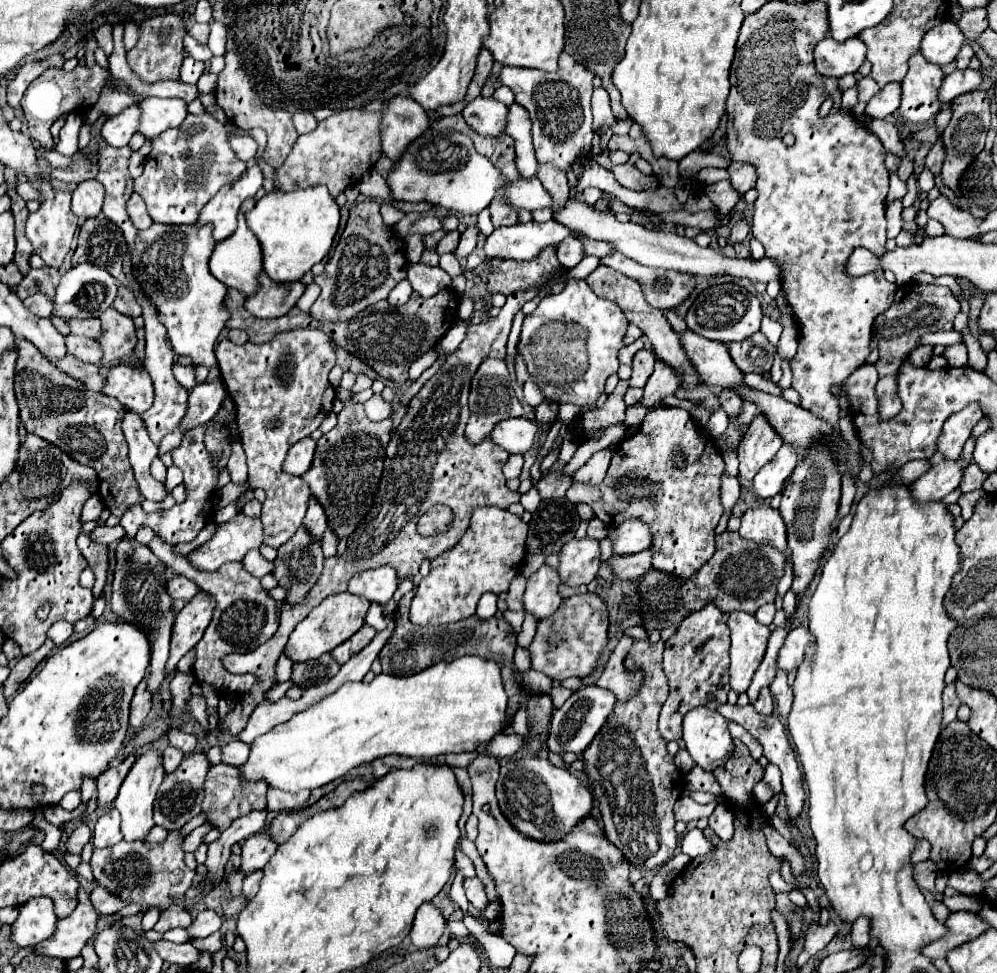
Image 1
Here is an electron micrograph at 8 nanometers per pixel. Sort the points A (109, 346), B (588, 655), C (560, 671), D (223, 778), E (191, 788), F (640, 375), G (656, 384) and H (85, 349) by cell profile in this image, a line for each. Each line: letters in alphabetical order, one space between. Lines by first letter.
A
B C
D
E
F
G
H

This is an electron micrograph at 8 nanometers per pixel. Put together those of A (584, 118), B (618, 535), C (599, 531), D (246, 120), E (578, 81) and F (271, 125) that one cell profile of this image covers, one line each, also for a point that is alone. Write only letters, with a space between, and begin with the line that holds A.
A E
B
C
D F

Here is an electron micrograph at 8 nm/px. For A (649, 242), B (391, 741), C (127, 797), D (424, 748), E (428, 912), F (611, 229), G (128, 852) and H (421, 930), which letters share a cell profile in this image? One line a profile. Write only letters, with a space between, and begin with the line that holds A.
A F
B D
C
E H
G

